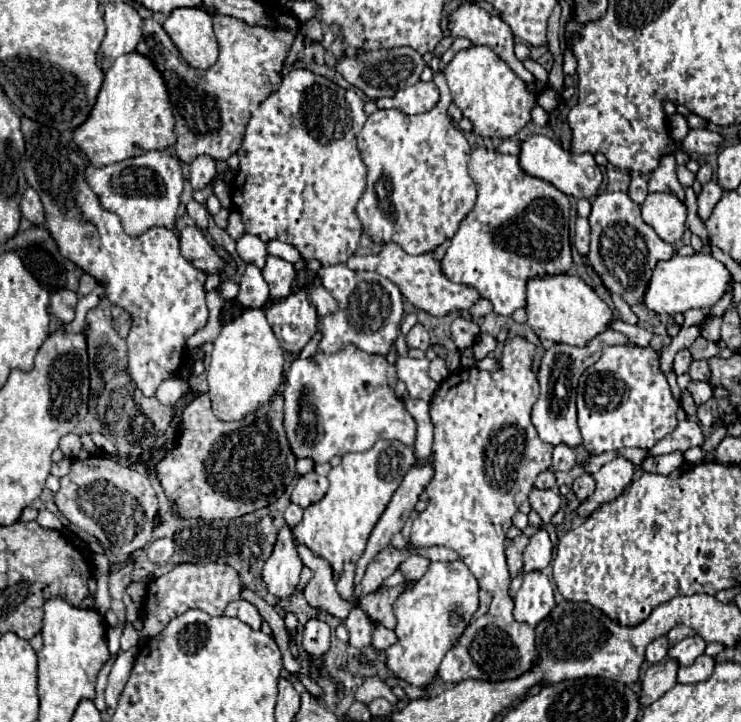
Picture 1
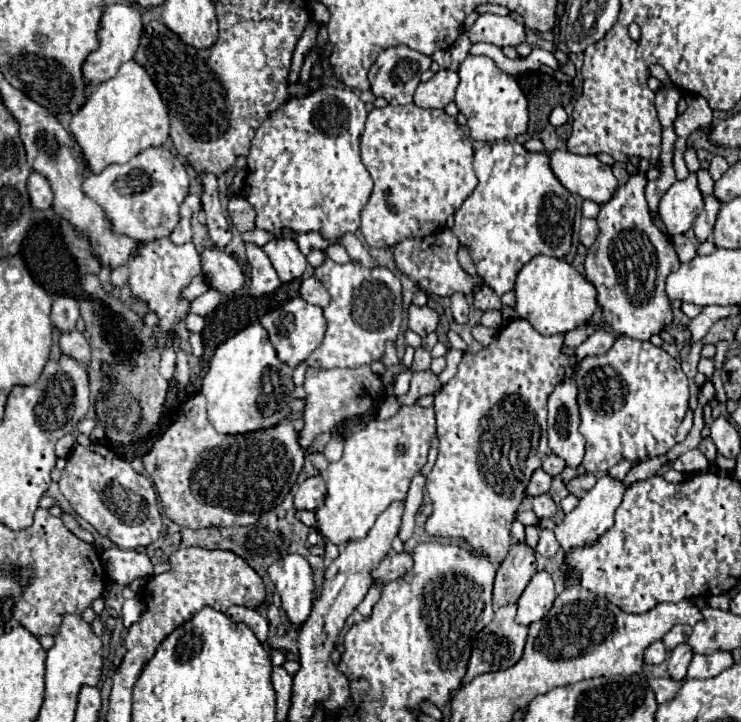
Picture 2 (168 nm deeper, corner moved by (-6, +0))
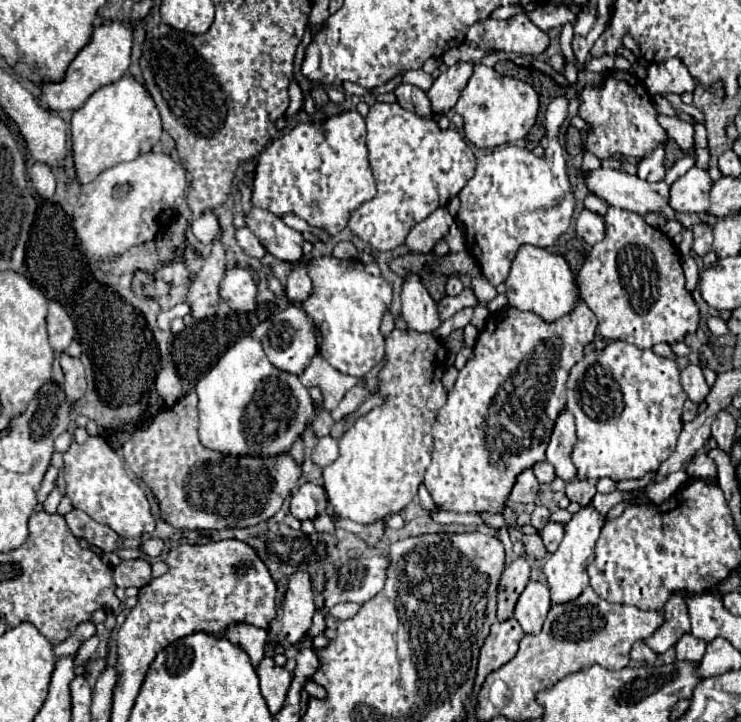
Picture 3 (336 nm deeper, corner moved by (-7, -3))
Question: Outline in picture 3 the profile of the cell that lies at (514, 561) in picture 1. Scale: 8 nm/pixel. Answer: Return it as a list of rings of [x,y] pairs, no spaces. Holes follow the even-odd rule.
[[[518,557],[506,565],[498,585],[498,621],[506,621],[514,613],[514,605],[530,581],[530,563],[526,557]]]

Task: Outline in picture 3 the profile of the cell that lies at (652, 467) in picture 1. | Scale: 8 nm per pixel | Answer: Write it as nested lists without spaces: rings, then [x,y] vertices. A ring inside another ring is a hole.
[[[698,451],[698,453],[686,463],[684,471],[688,473],[690,479],[704,479],[704,481],[716,479],[716,465],[714,465],[714,461],[712,461],[704,451]]]

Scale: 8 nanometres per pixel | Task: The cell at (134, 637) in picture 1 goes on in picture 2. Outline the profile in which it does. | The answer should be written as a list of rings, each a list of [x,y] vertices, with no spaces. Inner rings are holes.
[[[137,596],[125,600],[123,612],[121,612],[121,614],[123,614],[123,624],[125,624],[125,628],[129,628],[129,624],[133,624],[133,622],[139,620],[143,608],[145,608],[145,604],[143,604],[141,598],[137,598]]]

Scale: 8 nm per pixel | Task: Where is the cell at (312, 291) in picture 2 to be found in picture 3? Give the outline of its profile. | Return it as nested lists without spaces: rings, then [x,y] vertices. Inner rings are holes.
[[[298,267],[290,273],[288,277],[288,285],[286,285],[286,295],[290,301],[298,301],[298,303],[304,303],[308,297],[310,297],[310,291],[312,291],[312,283],[310,283],[310,277],[306,273],[304,267]]]

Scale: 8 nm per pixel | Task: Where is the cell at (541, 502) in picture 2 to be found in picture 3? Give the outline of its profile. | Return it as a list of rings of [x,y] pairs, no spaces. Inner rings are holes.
[[[538,505],[538,507],[532,511],[532,527],[534,527],[536,531],[542,531],[542,527],[544,527],[546,521],[548,521],[548,517],[550,517],[550,511],[548,511],[544,505]]]

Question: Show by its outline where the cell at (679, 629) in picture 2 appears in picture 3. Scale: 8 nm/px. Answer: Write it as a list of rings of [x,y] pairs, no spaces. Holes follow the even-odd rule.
[[[676,593],[668,599],[664,607],[664,617],[664,625],[658,627],[652,637],[646,639],[646,645],[658,655],[662,655],[668,647],[676,645],[682,635],[690,633],[690,615],[686,611],[686,597],[682,593]]]

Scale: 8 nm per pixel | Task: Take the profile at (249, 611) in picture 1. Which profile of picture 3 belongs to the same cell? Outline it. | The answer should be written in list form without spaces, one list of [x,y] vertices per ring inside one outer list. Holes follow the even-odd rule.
[[[232,623],[226,629],[226,639],[246,649],[254,667],[264,659],[264,645],[266,645],[266,629],[248,625],[248,623]]]

